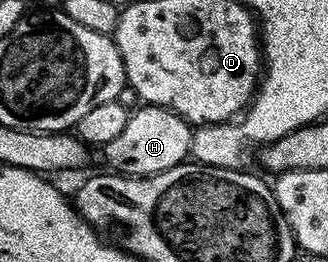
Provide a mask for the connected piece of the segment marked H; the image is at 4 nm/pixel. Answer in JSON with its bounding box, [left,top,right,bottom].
[104,103,194,176]

